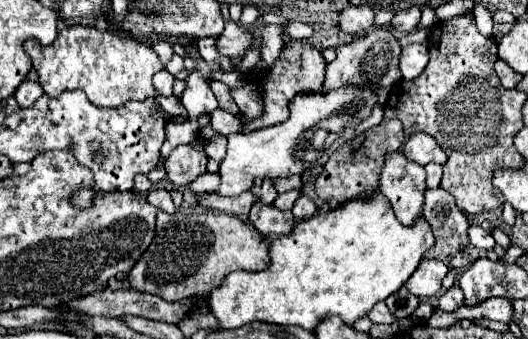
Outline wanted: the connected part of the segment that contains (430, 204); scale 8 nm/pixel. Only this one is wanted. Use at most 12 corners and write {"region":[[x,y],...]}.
{"region":[[443,188],[425,194],[437,236],[427,258],[467,268],[487,256],[469,244],[467,218]]}

